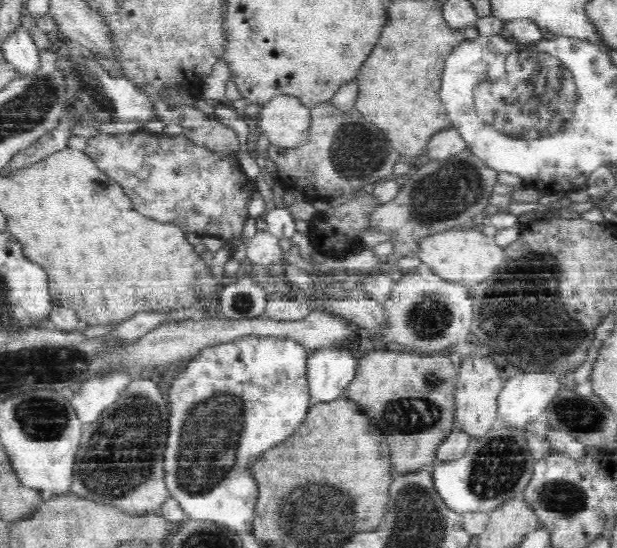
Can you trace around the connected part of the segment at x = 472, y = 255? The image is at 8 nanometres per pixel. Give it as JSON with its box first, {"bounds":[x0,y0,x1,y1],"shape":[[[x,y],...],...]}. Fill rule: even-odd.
{"bounds":[417,226,507,287],"shape":[[[470,226],[424,237],[419,242],[417,252],[421,263],[428,265],[433,273],[447,281],[459,282],[468,287],[488,280],[507,259],[506,250],[499,247],[492,237],[485,236]]]}

